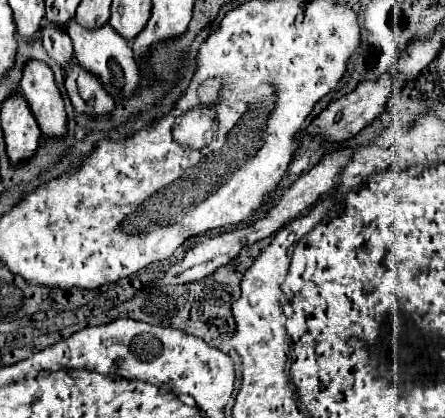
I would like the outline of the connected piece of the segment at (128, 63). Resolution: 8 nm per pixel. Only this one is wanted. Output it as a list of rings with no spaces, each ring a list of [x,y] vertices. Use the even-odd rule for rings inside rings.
[[[72,17],[68,21],[68,35],[72,39],[74,45],[74,57],[80,59],[80,63],[84,63],[84,67],[88,67],[88,71],[92,71],[94,75],[100,75],[100,81],[104,83],[106,91],[114,97],[128,97],[136,91],[138,87],[138,67],[134,61],[134,53],[128,47],[126,39],[120,39],[120,35],[114,31],[112,25],[102,25],[98,29],[86,29],[82,27],[76,17]]]

